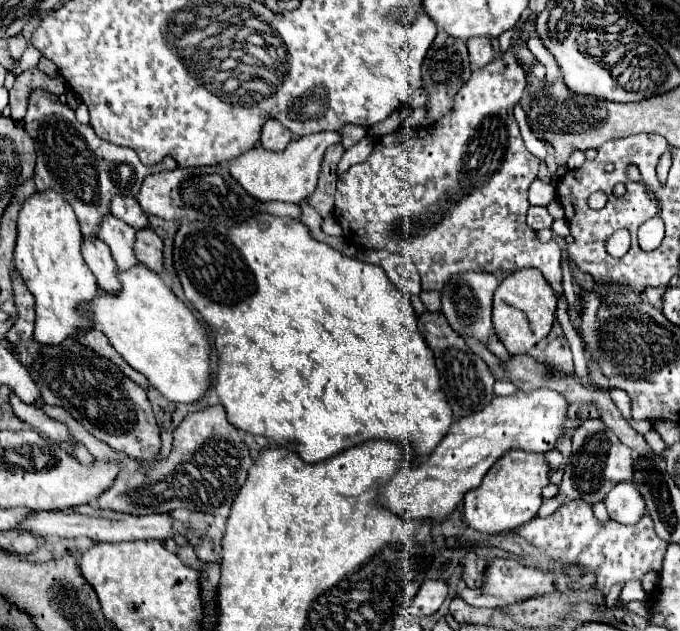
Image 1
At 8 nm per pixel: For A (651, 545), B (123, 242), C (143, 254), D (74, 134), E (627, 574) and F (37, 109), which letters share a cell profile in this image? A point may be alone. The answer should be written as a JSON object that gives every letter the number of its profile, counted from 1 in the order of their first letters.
{"A":1,"B":2,"C":3,"D":4,"E":1,"F":4}

